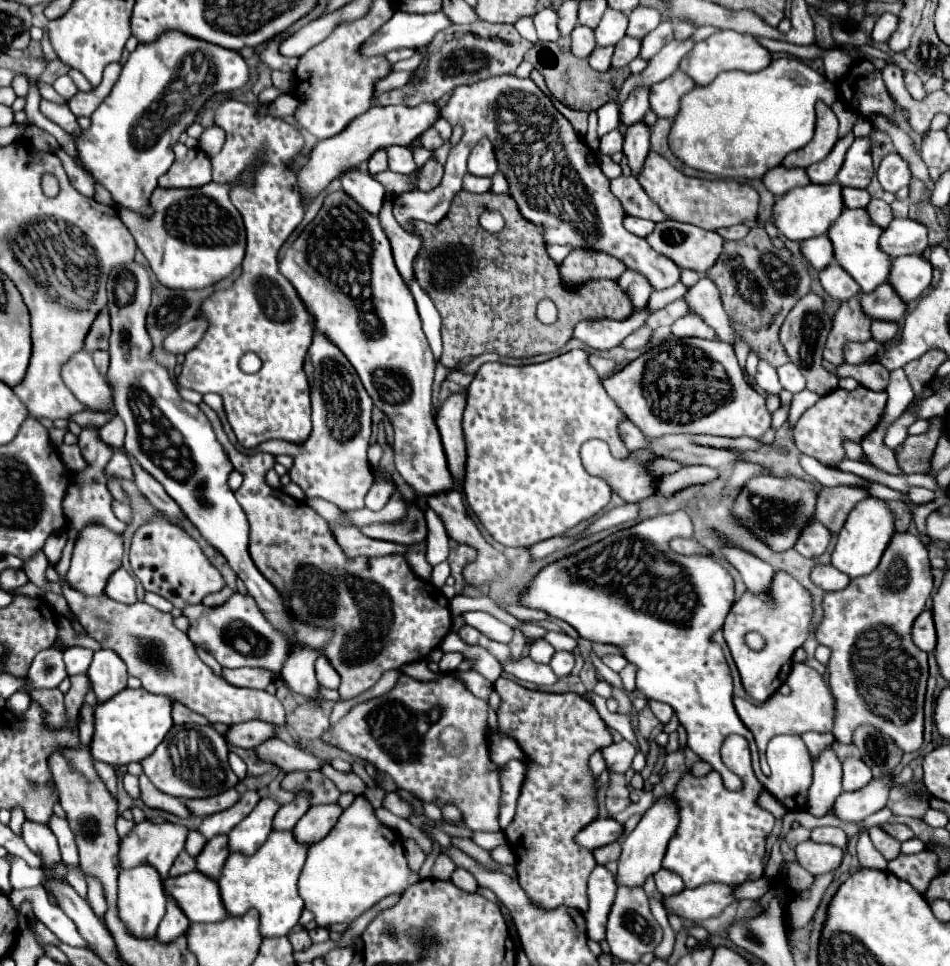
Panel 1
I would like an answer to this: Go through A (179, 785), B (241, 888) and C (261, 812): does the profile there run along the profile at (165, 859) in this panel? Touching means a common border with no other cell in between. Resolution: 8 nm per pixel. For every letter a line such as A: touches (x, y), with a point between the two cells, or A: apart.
A: apart
B: apart
C: apart

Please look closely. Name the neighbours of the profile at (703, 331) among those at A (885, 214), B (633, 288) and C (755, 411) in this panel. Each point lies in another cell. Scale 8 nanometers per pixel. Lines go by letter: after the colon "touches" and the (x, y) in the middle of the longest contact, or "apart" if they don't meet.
A: apart
B: apart
C: touches (694, 337)

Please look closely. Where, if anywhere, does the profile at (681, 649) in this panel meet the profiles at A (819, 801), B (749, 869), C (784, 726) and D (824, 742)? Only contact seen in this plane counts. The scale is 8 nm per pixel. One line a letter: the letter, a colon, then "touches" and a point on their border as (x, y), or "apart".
A: touches (809, 785)
B: touches (725, 785)
C: touches (752, 735)
D: touches (807, 747)

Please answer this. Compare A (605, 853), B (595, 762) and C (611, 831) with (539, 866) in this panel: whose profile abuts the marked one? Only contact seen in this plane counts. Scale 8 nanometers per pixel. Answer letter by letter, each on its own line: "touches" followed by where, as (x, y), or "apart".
A: touches (593, 857)
B: touches (587, 764)
C: touches (577, 832)

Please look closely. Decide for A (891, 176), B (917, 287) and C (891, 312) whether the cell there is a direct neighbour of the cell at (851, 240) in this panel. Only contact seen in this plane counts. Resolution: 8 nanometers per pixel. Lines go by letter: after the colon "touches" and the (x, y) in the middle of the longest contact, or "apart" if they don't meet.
A: apart
B: touches (889, 270)
C: touches (874, 288)

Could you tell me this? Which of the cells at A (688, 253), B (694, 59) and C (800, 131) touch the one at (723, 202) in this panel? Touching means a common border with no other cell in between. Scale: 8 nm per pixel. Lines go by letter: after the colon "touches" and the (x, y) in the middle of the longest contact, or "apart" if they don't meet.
A: touches (691, 224)
B: apart
C: touches (733, 179)

